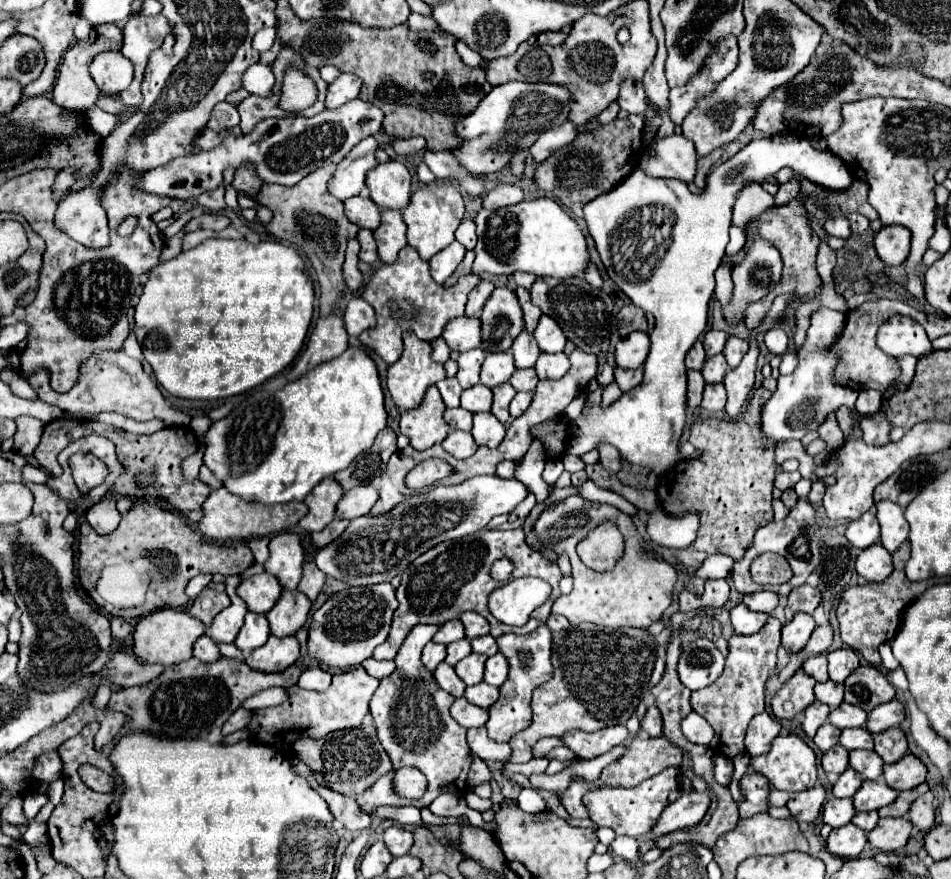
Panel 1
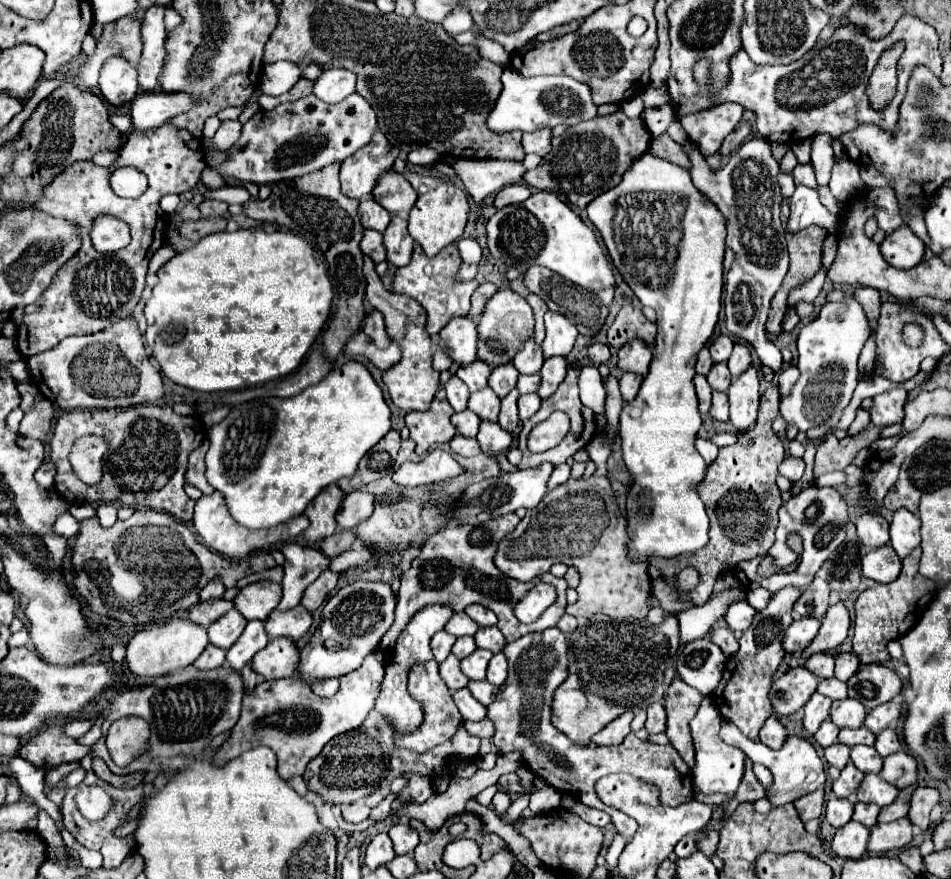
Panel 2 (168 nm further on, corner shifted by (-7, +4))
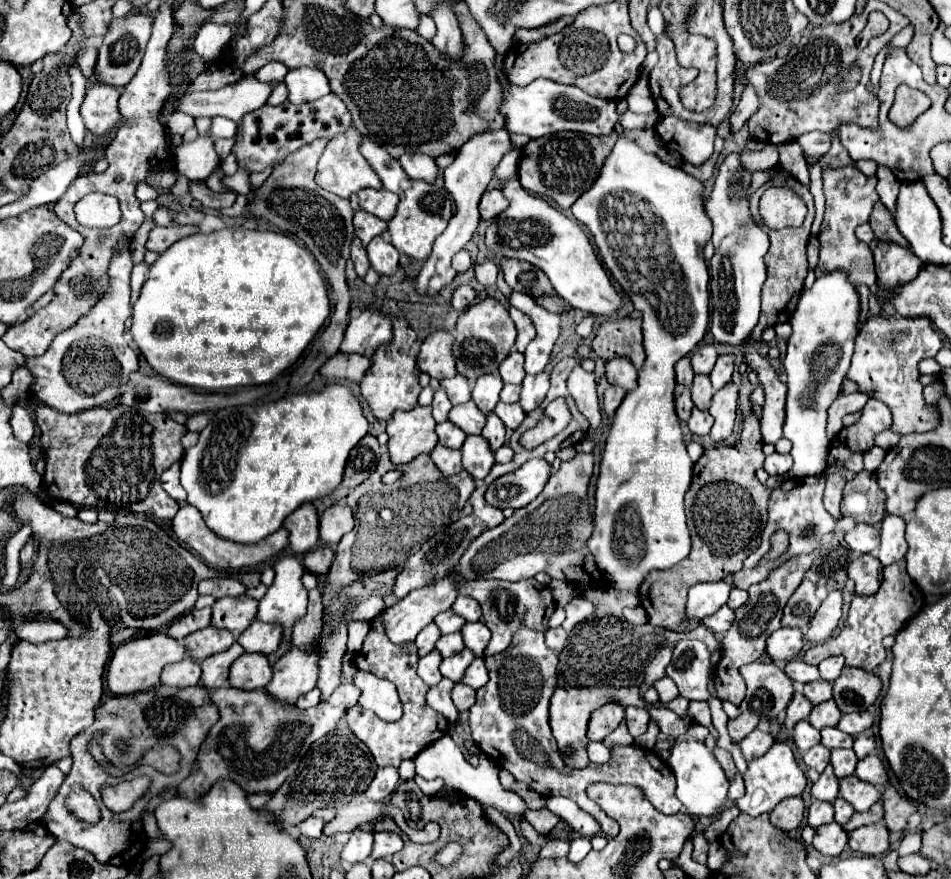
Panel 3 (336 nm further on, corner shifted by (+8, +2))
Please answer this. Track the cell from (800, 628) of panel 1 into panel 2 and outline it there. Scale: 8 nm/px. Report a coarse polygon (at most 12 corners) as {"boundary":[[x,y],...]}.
{"boundary":[[813,617],[793,621],[785,633],[783,649],[801,653],[817,635]]}

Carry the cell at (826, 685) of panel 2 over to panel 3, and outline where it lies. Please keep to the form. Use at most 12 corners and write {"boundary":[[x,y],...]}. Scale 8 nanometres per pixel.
{"boundary":[[814,681],[804,685],[804,697],[812,703],[832,699],[832,683]]}

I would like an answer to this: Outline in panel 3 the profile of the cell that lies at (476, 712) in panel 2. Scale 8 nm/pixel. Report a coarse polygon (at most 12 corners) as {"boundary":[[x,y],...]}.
{"boundary":[[444,677],[430,687],[426,703],[450,723],[458,709],[450,699],[454,683]]}

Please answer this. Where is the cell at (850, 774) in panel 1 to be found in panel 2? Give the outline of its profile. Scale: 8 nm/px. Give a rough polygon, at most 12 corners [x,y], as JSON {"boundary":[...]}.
{"boundary":[[853,761],[845,765],[833,781],[833,793],[851,797],[861,785],[863,775]]}

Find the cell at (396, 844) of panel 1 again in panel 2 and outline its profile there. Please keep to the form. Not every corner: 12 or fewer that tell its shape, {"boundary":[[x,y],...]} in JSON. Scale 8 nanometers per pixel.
{"boundary":[[393,825],[389,837],[397,855],[411,853],[419,835],[409,825]]}

